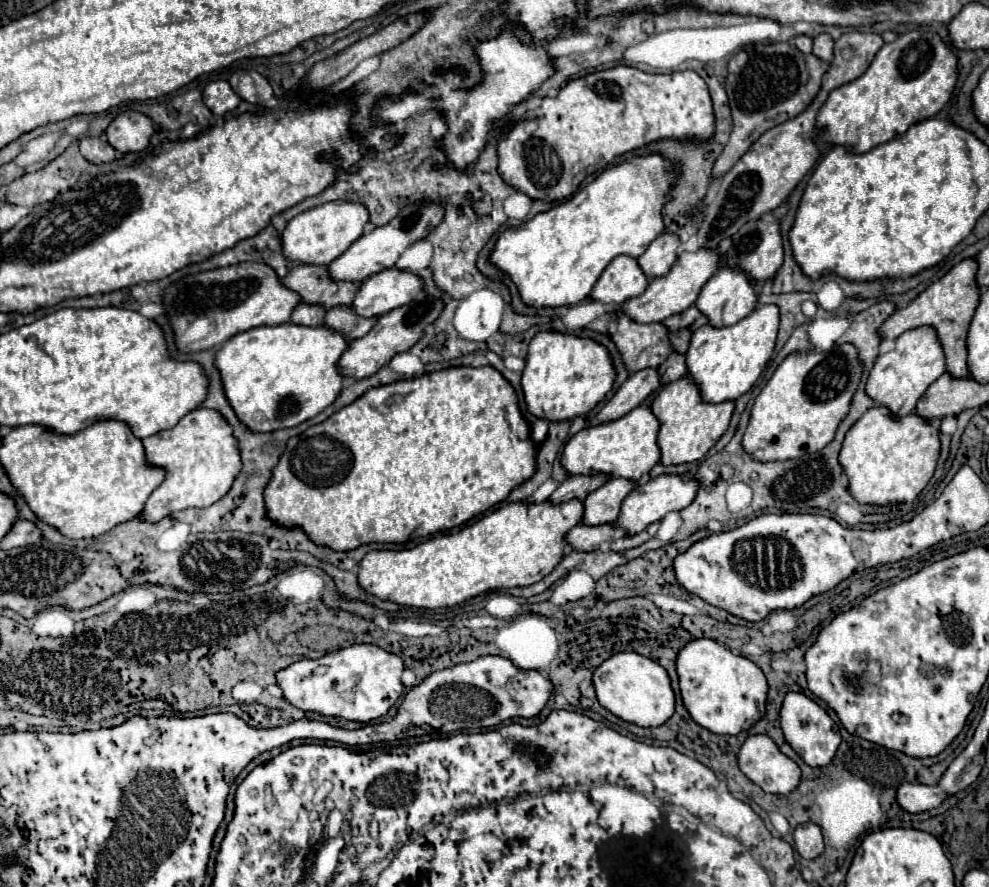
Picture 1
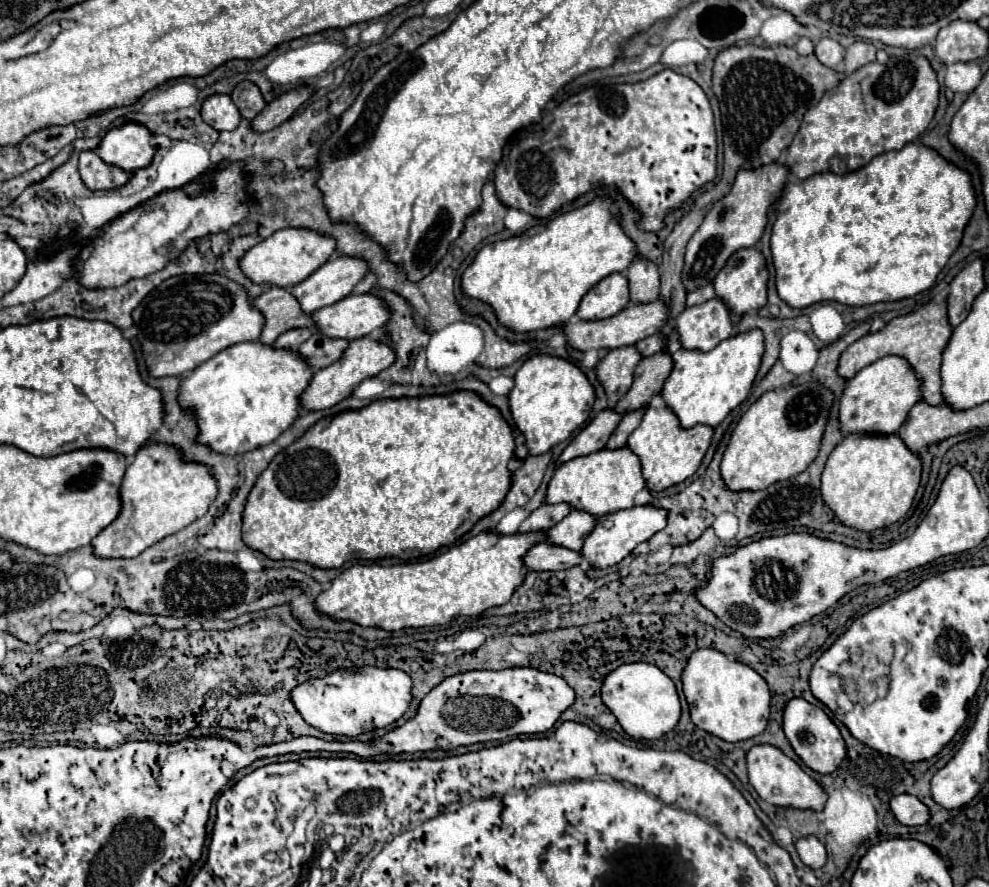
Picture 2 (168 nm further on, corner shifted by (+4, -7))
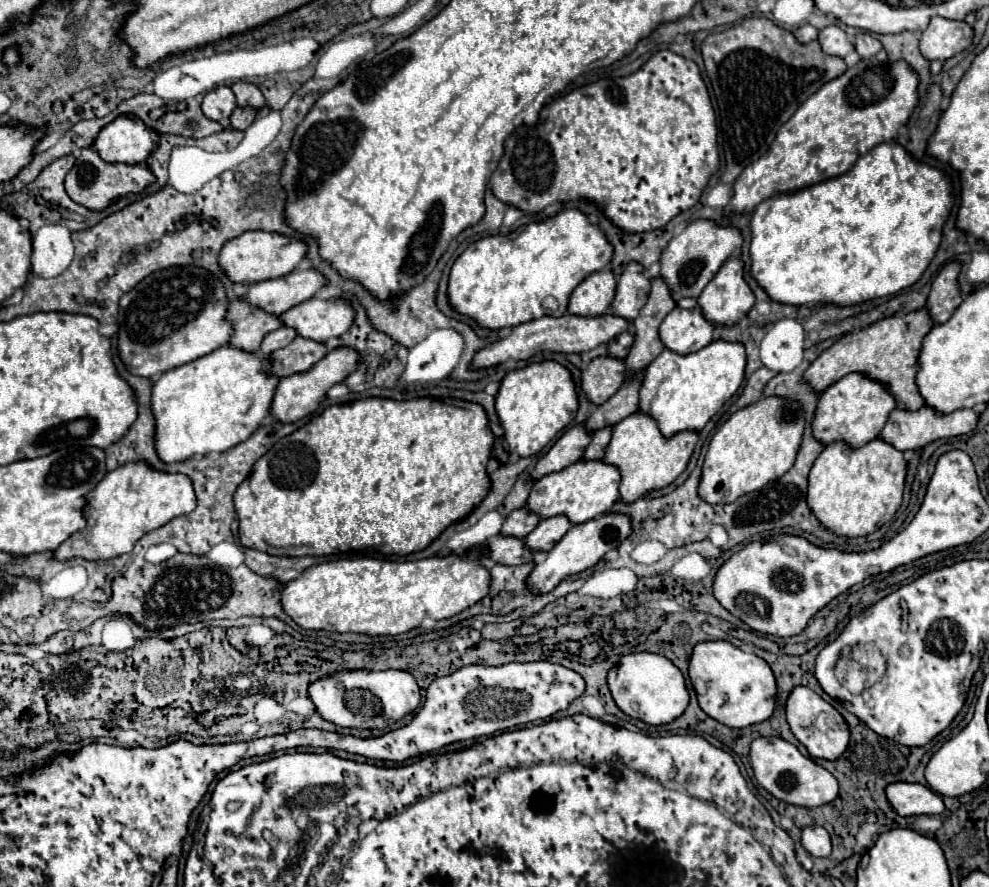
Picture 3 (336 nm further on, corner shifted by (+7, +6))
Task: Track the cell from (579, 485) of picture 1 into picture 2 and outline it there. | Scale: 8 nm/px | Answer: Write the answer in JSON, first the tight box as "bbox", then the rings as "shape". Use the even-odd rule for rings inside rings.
{"bbox":[518,504,570,534],"shape":[[[542,504],[534,512],[530,512],[530,516],[520,524],[518,532],[520,534],[524,534],[524,532],[546,532],[552,526],[556,526],[568,514],[570,514],[568,504]]]}

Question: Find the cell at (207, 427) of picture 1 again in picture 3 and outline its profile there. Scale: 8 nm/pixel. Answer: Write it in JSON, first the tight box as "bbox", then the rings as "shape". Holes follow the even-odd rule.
{"bbox":[55,461,197,561],"shape":[[[131,461],[115,471],[109,471],[105,479],[87,495],[87,527],[75,533],[71,539],[55,549],[59,561],[71,557],[85,557],[89,561],[113,559],[129,553],[133,545],[147,533],[159,529],[167,521],[187,515],[197,507],[193,481],[183,473],[167,473],[153,469],[145,461]]]}

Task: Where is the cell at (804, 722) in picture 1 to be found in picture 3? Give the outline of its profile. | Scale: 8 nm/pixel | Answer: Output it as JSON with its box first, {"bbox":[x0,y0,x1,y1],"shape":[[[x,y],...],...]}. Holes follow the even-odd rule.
{"bbox":[785,687,849,761],"shape":[[[795,687],[789,693],[787,705],[785,705],[785,715],[787,715],[787,723],[793,731],[793,735],[805,745],[805,749],[809,751],[811,757],[835,761],[847,749],[849,729],[847,729],[845,719],[833,705],[829,705],[823,697],[819,697],[809,687]]]}

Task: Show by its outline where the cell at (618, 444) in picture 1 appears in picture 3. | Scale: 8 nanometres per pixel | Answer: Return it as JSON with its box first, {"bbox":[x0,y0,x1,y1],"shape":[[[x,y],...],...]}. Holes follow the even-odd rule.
{"bbox":[527,459,621,523],"shape":[[[579,459],[577,463],[561,471],[547,473],[541,479],[537,479],[529,493],[527,509],[543,519],[563,513],[569,517],[571,523],[583,523],[589,521],[591,517],[607,513],[613,507],[613,503],[619,499],[619,481],[621,481],[621,473],[615,465],[605,463],[603,459],[597,461]]]}

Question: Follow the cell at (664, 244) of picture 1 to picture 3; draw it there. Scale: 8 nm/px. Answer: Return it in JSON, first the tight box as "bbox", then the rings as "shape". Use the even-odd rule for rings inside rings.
{"bbox":[611,261,651,321],"shape":[[[631,261],[619,277],[617,295],[611,303],[613,313],[633,321],[639,315],[641,307],[647,303],[649,291],[651,291],[651,281],[647,277],[645,267],[637,261]]]}

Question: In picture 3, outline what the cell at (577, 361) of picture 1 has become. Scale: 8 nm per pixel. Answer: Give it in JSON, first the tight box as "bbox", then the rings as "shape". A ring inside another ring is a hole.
{"bbox":[495,359,579,457],"shape":[[[547,359],[541,363],[529,363],[517,371],[509,371],[501,381],[495,409],[505,429],[509,451],[517,451],[521,457],[529,457],[539,453],[575,419],[579,409],[579,395],[571,371],[561,363]]]}

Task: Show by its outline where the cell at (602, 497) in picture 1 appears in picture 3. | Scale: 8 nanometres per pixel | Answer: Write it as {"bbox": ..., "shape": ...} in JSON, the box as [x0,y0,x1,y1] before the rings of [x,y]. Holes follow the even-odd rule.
{"bbox":[525,515,571,553],"shape":[[[555,515],[549,519],[543,519],[527,537],[525,537],[525,545],[537,551],[545,551],[549,553],[555,543],[561,541],[561,537],[567,533],[567,529],[571,527],[571,521],[565,515]]]}

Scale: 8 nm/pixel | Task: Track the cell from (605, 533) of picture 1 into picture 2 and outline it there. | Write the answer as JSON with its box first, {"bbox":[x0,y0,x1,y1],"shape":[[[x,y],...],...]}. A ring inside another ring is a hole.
{"bbox":[522,542,582,572],"shape":[[[538,542],[522,556],[522,562],[528,570],[544,572],[544,570],[572,568],[582,562],[582,556],[580,552],[572,552],[562,546],[554,546],[550,542]]]}

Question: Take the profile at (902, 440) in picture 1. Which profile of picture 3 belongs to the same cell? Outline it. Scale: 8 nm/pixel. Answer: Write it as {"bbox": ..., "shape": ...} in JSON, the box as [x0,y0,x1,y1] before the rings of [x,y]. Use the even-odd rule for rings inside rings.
{"bbox":[807,437,907,537],"shape":[[[881,437],[855,449],[847,441],[825,445],[809,473],[807,503],[821,525],[837,535],[861,537],[891,521],[903,501],[907,461],[899,449]]]}

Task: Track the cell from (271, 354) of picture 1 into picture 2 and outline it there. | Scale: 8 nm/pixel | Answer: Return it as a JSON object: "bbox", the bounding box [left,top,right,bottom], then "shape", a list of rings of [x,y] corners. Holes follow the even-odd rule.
{"bbox":[178,342,314,456],"shape":[[[242,342],[238,346],[230,346],[218,352],[214,358],[206,360],[194,372],[182,378],[178,386],[178,404],[184,410],[192,412],[198,426],[198,436],[196,436],[198,444],[208,446],[216,454],[236,456],[270,444],[298,418],[300,412],[298,398],[310,384],[312,374],[314,370],[310,370],[310,366],[300,358],[298,352],[276,350],[260,342]]]}

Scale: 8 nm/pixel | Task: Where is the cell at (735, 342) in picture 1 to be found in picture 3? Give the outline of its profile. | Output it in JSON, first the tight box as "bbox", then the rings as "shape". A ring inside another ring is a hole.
{"bbox":[639,339,747,437],"shape":[[[723,339],[711,341],[707,347],[687,355],[663,349],[663,353],[645,371],[639,409],[657,419],[665,437],[679,431],[701,431],[723,403],[737,393],[745,379],[745,365],[747,353],[743,343],[729,343]]]}

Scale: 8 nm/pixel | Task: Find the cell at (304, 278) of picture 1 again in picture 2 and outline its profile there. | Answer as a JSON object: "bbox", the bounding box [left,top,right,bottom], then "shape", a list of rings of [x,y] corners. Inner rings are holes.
{"bbox":[252,288,310,344],"shape":[[[268,288],[262,296],[252,300],[252,308],[260,310],[264,316],[264,328],[258,338],[262,344],[272,344],[278,334],[292,328],[310,328],[310,318],[300,310],[300,304],[290,294],[288,288]]]}

